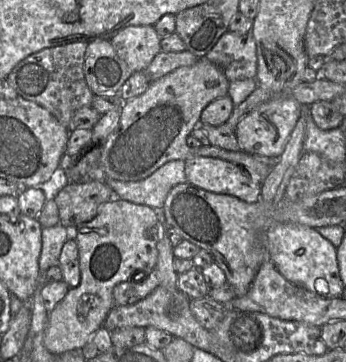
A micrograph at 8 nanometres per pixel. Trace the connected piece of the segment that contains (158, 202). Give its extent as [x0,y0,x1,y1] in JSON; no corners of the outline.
[105,160,187,209]

